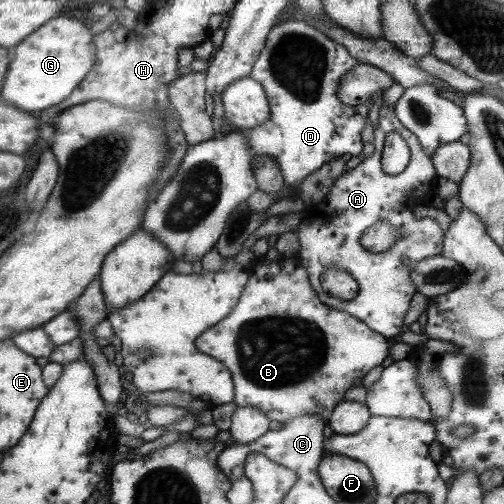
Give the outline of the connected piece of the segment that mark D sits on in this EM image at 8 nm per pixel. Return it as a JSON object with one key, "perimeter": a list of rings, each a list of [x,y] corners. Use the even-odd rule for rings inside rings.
{"perimeter":[[[304,20],[287,21],[274,26],[268,43],[262,49],[261,56],[258,57],[251,73],[251,77],[265,87],[272,110],[270,120],[248,132],[252,158],[258,158],[258,155],[274,157],[274,161],[278,162],[278,168],[282,169],[285,184],[298,188],[302,181],[330,161],[341,160],[342,154],[351,154],[354,157],[360,155],[364,146],[360,136],[364,116],[360,116],[355,107],[348,106],[339,97],[342,78],[358,63],[359,60],[349,53],[347,47],[333,42],[324,31],[310,26]]]}

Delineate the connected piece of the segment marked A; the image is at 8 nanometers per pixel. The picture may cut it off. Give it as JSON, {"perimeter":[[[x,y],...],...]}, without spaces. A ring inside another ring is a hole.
{"perimeter":[[[382,103],[378,117],[378,127],[374,129],[374,153],[368,156],[364,162],[359,163],[350,171],[343,169],[340,178],[336,179],[336,183],[330,187],[328,194],[322,195],[318,199],[318,204],[310,209],[305,209],[303,214],[306,218],[306,223],[302,223],[296,234],[299,239],[300,249],[298,260],[301,266],[308,272],[309,283],[313,285],[313,289],[320,295],[320,300],[328,307],[343,310],[347,314],[353,315],[356,319],[360,319],[369,327],[373,328],[379,335],[385,335],[387,338],[396,337],[401,333],[404,318],[410,310],[410,302],[417,292],[417,286],[411,282],[411,271],[413,267],[425,261],[428,258],[441,256],[444,254],[445,234],[440,229],[440,224],[435,219],[425,217],[420,220],[414,217],[416,206],[429,206],[430,201],[428,196],[437,196],[437,171],[433,165],[430,155],[422,149],[421,142],[418,137],[404,128],[396,115],[395,107]],[[398,131],[404,141],[408,143],[412,158],[406,170],[397,175],[390,175],[381,162],[381,157],[384,156],[385,140],[390,133]],[[377,222],[388,222],[394,228],[400,230],[397,234],[397,239],[385,252],[375,254],[373,251],[366,250],[361,244],[363,234],[370,226],[374,226]],[[402,256],[408,258],[409,263],[403,263]],[[330,268],[340,268],[346,270],[357,282],[359,293],[353,300],[345,300],[335,298],[321,284],[321,278],[324,277],[325,271]]]}

